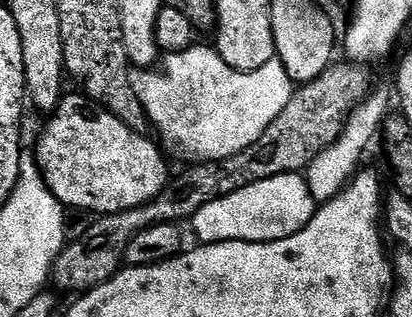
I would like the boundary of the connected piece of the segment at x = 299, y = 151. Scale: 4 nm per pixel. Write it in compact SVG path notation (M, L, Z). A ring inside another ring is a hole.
M342 59L330 64L316 79L299 84L294 94L288 99L288 107L276 115L272 127L260 135L252 147L244 147L240 155L232 155L219 161L204 161L191 164L187 173L173 178L156 199L148 204L123 213L107 213L99 216L93 225L88 227L88 235L69 242L56 259L52 274L53 284L67 289L73 295L89 293L112 279L123 268L128 243L140 231L153 225L162 225L166 221L175 223L193 219L196 211L204 203L212 203L240 187L252 187L260 179L272 179L285 173L301 174L309 170L311 163L332 143L340 139L348 119L354 114L354 108L366 100L372 92L370 77L361 64L349 59ZM178 177L178 178L177 178Z

